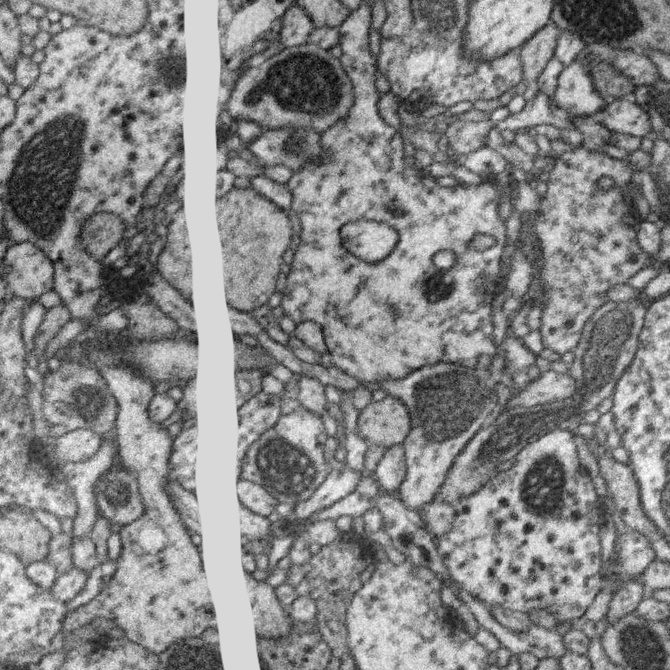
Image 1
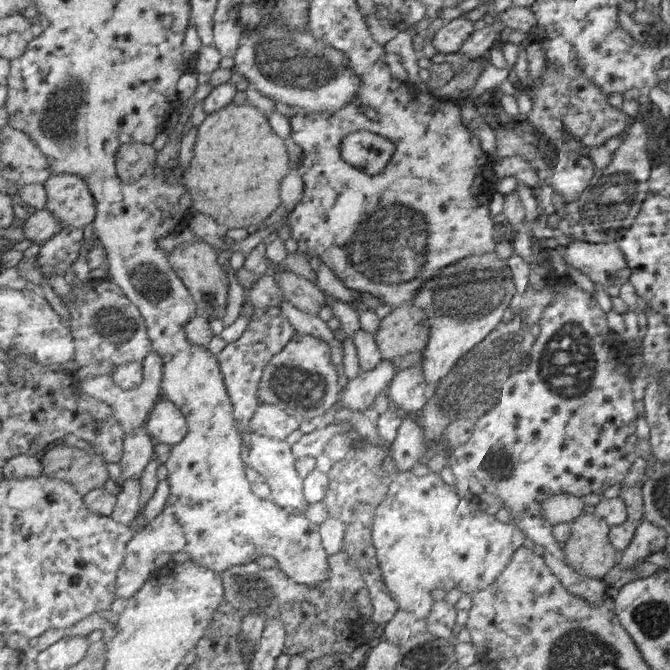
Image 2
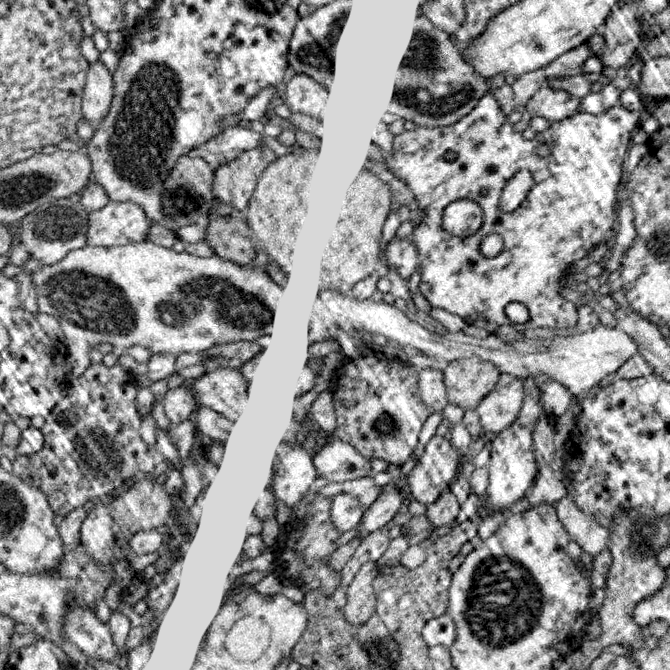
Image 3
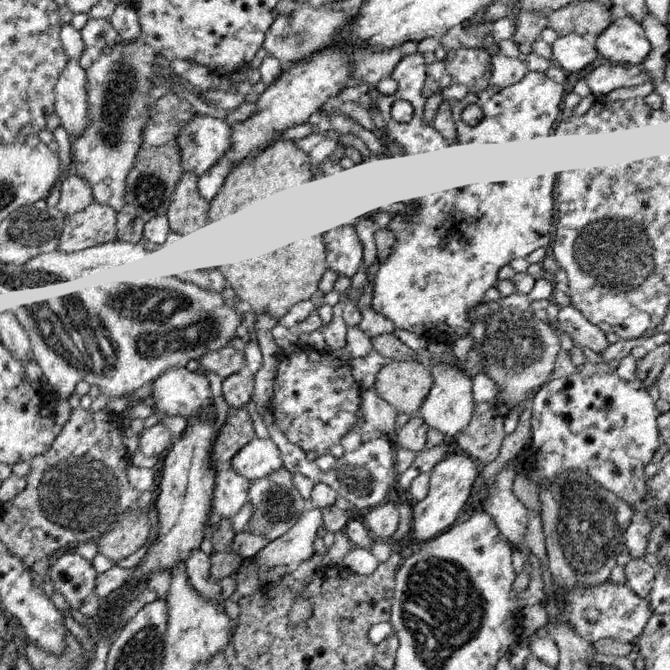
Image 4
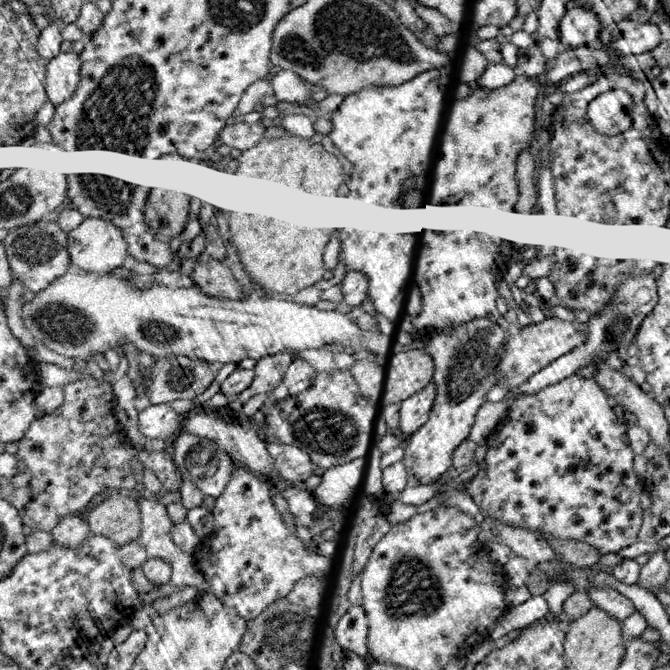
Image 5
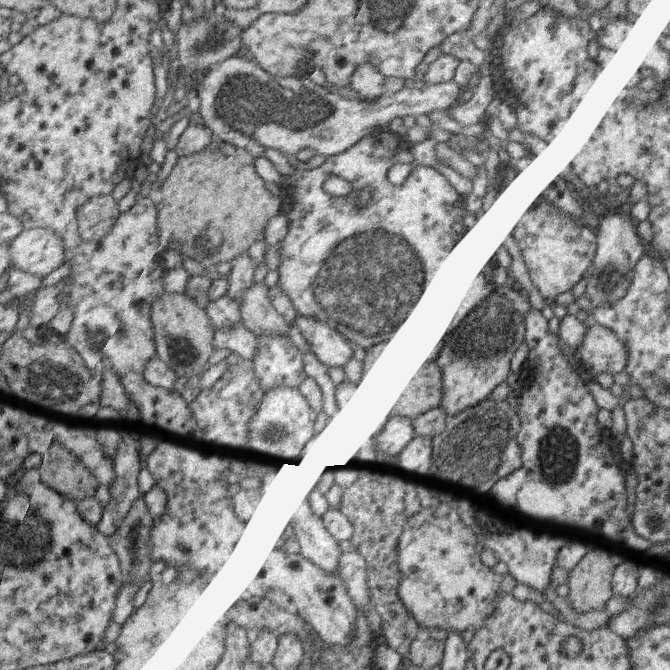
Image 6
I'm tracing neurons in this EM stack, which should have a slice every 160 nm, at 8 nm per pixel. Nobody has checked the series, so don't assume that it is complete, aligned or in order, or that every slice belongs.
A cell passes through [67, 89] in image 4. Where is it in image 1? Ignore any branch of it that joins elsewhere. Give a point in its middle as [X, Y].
[1, 112]

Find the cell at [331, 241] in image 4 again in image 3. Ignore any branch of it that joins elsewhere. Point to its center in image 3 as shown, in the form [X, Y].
[402, 255]

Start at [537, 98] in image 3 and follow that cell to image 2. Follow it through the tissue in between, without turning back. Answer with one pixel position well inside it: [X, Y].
[450, 39]

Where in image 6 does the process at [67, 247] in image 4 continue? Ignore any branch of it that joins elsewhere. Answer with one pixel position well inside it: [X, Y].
[40, 252]

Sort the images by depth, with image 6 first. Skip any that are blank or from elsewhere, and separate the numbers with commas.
6, 2, 1, 5, 3, 4

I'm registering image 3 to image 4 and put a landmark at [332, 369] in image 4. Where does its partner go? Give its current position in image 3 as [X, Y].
[396, 366]

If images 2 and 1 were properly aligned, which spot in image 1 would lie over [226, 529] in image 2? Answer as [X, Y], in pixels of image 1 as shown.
[166, 604]

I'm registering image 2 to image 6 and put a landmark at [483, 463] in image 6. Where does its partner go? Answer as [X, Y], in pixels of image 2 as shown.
[482, 396]

